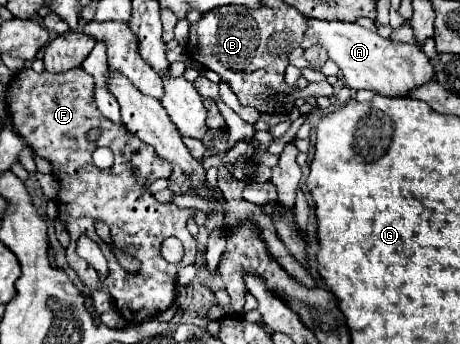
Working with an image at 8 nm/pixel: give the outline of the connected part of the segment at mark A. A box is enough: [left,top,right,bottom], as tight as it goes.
[309,19,435,97]

